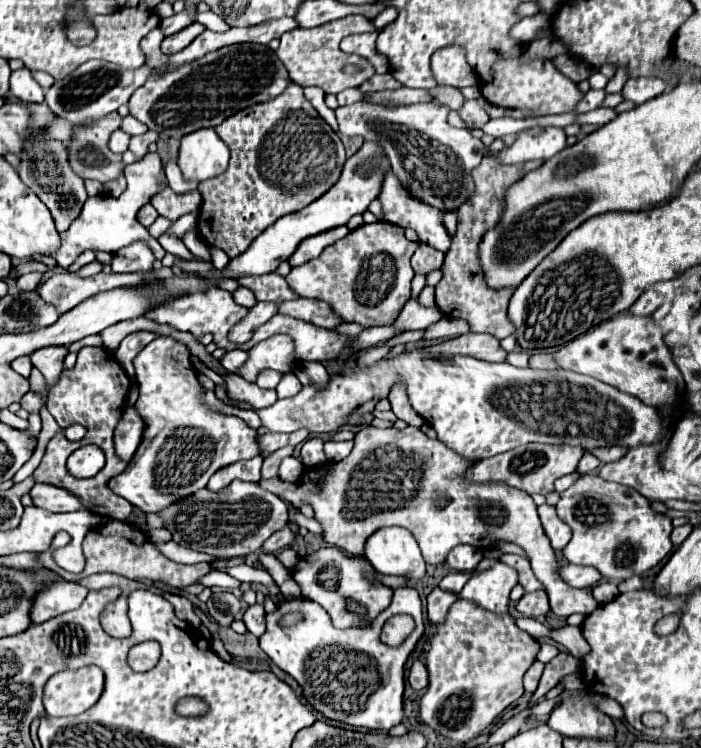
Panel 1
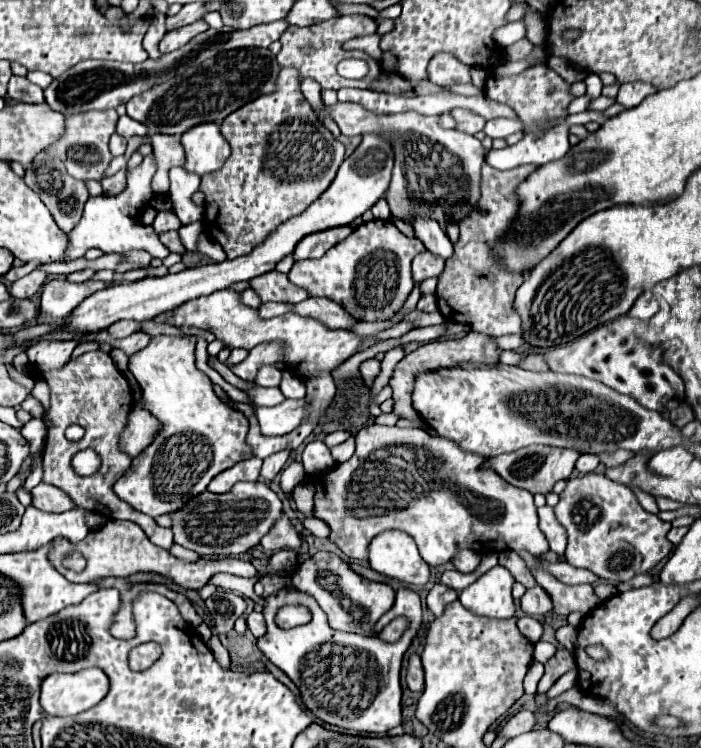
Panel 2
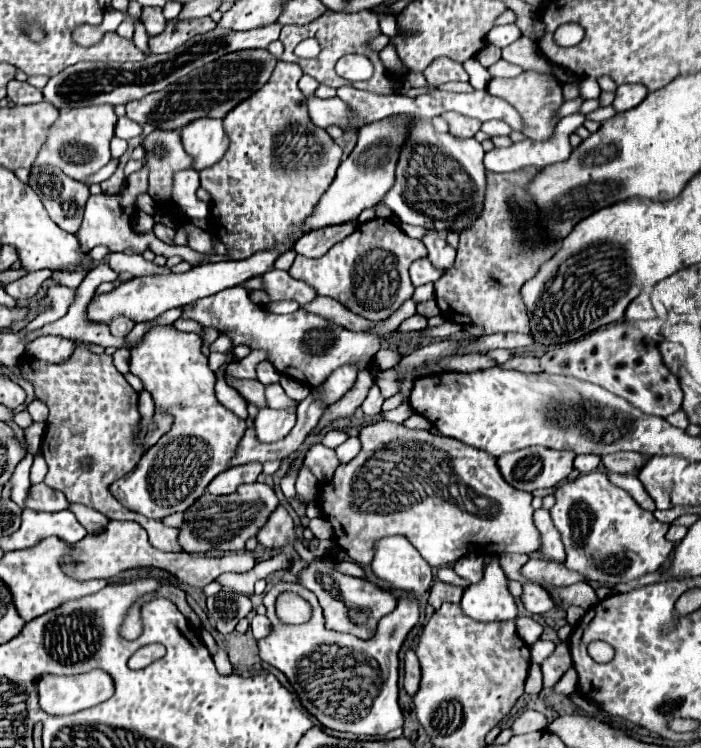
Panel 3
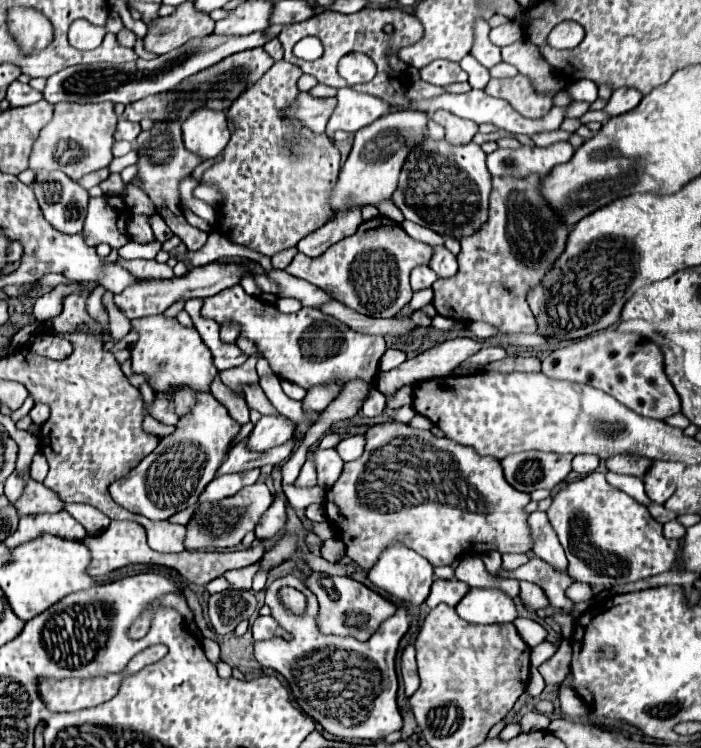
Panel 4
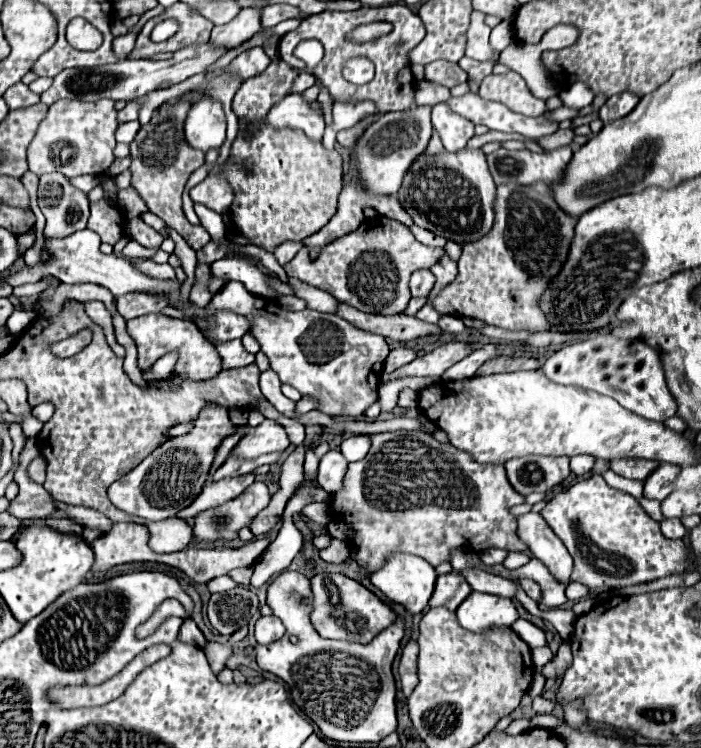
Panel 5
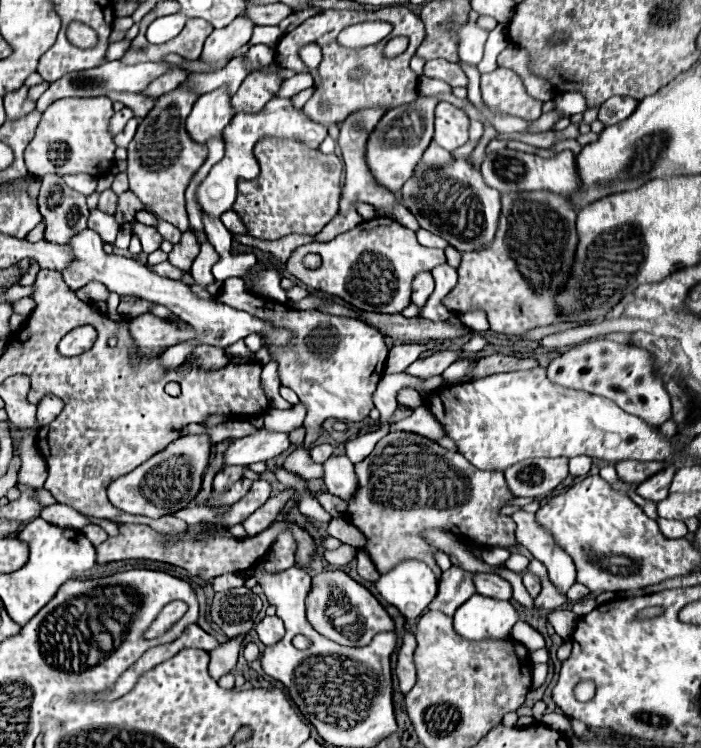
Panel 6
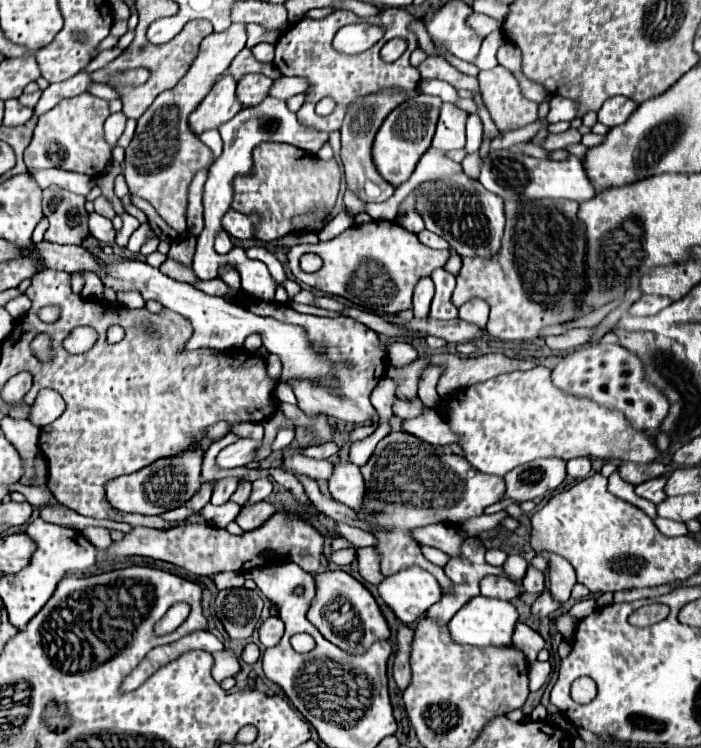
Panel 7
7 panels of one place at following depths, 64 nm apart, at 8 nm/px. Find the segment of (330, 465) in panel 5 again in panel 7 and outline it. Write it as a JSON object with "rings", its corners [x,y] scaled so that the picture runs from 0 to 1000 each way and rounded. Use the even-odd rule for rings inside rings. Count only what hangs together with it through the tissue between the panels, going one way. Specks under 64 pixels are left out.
{"rings":[[[496,615],[476,618],[476,631],[468,639],[468,652],[474,666],[482,671],[499,676],[499,679],[514,679],[516,666],[519,666],[519,642],[514,636],[514,626]]]}

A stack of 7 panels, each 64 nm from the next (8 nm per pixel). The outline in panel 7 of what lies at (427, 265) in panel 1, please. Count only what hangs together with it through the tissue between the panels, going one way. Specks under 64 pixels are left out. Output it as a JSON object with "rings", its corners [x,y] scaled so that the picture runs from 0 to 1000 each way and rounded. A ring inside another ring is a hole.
{"rings":[[[605,369],[596,374],[591,385],[591,425],[608,425],[611,412],[619,396],[619,377],[613,369]]]}

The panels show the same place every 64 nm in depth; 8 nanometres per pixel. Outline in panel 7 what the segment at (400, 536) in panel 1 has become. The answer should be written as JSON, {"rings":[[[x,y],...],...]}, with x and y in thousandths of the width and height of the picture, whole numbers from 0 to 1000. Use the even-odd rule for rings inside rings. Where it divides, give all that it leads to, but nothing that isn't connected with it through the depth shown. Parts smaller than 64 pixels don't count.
{"rings":[[[585,757],[548,773],[539,781],[539,794],[573,832],[585,834],[628,802],[631,786],[611,762]]]}

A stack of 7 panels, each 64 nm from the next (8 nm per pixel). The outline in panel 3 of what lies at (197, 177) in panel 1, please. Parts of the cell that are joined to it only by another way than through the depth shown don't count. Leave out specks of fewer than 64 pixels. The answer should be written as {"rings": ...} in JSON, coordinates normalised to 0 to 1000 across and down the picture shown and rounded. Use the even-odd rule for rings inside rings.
{"rings":[[[285,158],[260,171],[260,193],[274,209],[277,227],[294,227],[311,219],[325,201],[314,158]]]}

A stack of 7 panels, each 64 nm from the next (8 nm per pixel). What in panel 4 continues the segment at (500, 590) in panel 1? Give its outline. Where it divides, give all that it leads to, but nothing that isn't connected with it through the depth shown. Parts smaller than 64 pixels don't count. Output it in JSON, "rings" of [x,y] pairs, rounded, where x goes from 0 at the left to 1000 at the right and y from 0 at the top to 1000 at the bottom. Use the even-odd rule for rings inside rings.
{"rings":[[[696,738],[696,741],[690,743],[690,754],[693,754],[693,762],[696,762],[699,767],[710,767],[713,754],[716,754],[713,738]],[[670,786],[650,816],[670,834],[722,834],[739,826],[733,802],[705,786]]]}

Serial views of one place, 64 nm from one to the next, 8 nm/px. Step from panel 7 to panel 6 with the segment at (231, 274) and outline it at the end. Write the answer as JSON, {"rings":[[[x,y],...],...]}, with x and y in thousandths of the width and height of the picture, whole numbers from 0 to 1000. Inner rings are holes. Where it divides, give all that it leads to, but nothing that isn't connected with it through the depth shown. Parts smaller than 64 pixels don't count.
{"rings":[[[345,372],[320,374],[320,388],[308,396],[308,404],[348,414],[382,433],[408,439],[419,447],[414,455],[417,460],[411,457],[408,465],[379,465],[388,481],[397,487],[402,513],[417,519],[425,527],[428,537],[434,537],[439,545],[434,561],[437,602],[445,599],[462,561],[479,559],[491,564],[516,564],[534,545],[531,529],[548,500],[548,487],[553,479],[553,465],[542,444],[494,422],[468,422],[454,414],[411,414],[394,401],[362,396],[348,382]]]}

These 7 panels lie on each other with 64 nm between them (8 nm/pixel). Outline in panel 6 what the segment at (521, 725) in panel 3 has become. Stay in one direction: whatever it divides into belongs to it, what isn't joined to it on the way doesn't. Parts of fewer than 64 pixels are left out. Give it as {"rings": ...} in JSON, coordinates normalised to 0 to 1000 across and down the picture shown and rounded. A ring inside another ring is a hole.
{"rings":[[[787,952],[787,955],[776,955],[767,965],[770,965],[770,968],[776,968],[776,971],[782,971],[782,973],[787,973],[787,976],[816,979],[813,965],[810,965],[810,960],[807,960],[805,955],[793,955],[793,952]]]}

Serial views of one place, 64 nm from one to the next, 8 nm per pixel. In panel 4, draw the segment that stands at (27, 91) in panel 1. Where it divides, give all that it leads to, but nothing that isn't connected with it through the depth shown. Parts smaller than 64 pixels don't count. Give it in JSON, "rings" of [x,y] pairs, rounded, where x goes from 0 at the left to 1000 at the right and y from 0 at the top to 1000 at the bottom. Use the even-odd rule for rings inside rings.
{"rings":[[[17,110],[11,115],[11,126],[9,134],[17,139],[17,144],[29,144],[29,142],[43,142],[60,134],[60,123],[49,120],[43,112],[31,112],[31,110]]]}

